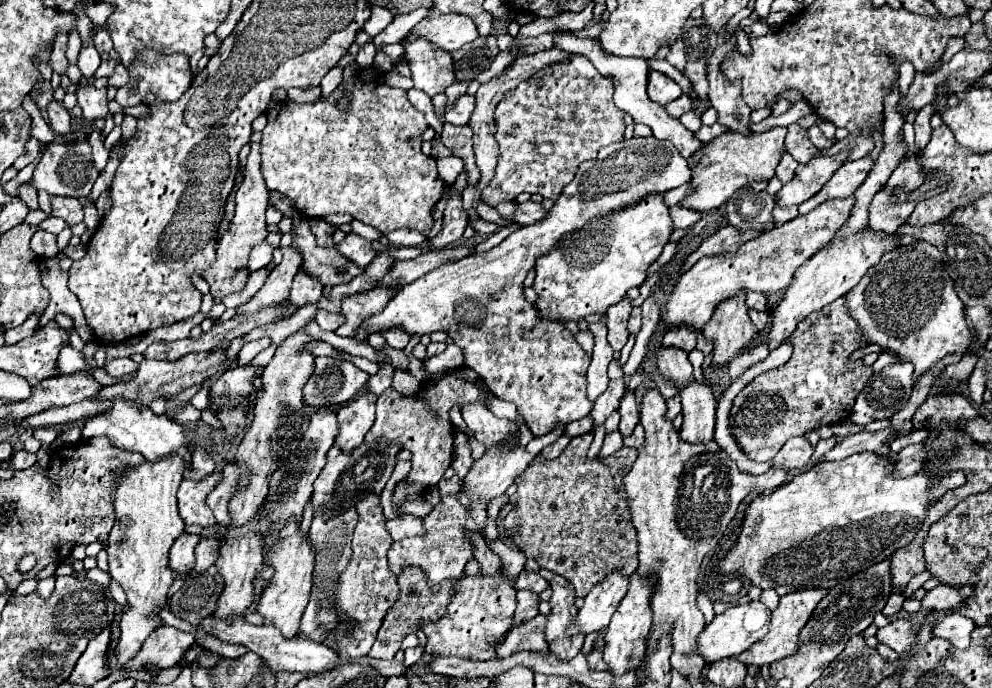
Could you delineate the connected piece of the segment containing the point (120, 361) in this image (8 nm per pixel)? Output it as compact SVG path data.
M117 358L117 360L111 360L107 362L105 370L113 376L113 378L123 378L123 376L129 376L137 370L137 362L133 362L131 358Z

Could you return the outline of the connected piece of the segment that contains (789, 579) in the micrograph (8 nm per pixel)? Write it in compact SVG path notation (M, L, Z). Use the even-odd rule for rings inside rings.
M873 452L853 454L839 462L819 462L791 482L777 486L773 492L763 492L745 510L739 538L729 552L717 562L717 574L739 572L753 586L773 588L779 596L805 588L833 588L853 574L863 572L871 564L883 562L897 548L907 546L919 532L927 506L947 490L965 484L961 470L949 472L943 480L931 482L931 474L917 472L909 478L891 476L891 458Z

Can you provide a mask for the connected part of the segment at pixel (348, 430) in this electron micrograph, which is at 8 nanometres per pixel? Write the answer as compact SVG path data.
M367 392L337 410L339 434L335 438L335 446L341 448L341 452L351 452L363 442L375 420L375 400L377 396Z

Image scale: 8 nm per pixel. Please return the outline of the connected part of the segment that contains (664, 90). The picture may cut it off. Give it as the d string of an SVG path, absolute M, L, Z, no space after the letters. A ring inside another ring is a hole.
M655 70L649 72L647 92L649 92L649 98L661 106L665 106L667 102L671 102L683 94L683 90L679 88L679 84L675 80L671 80L669 76L655 72Z

